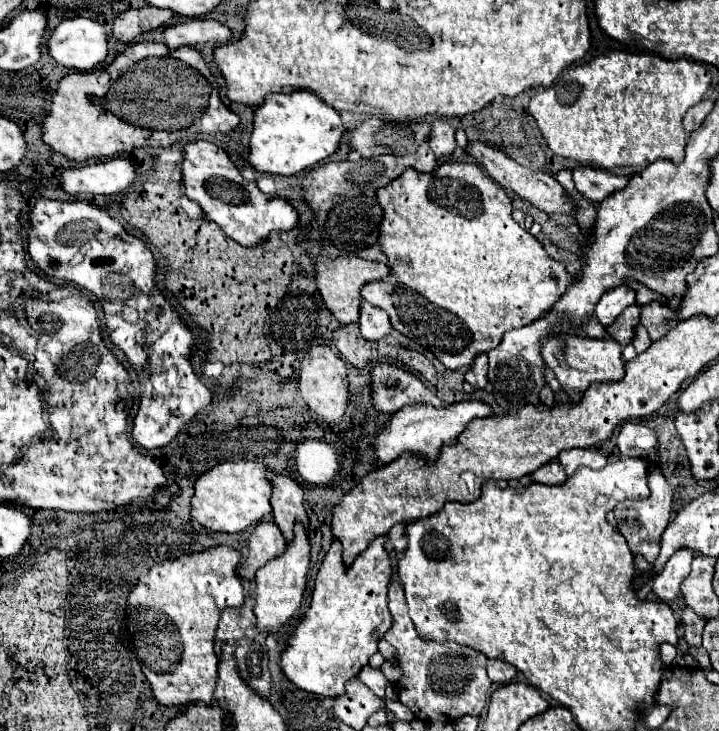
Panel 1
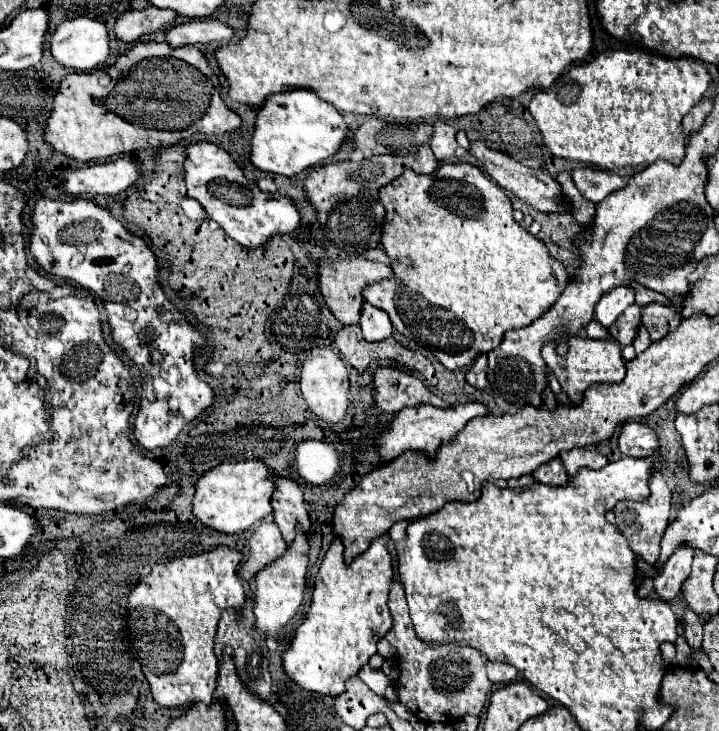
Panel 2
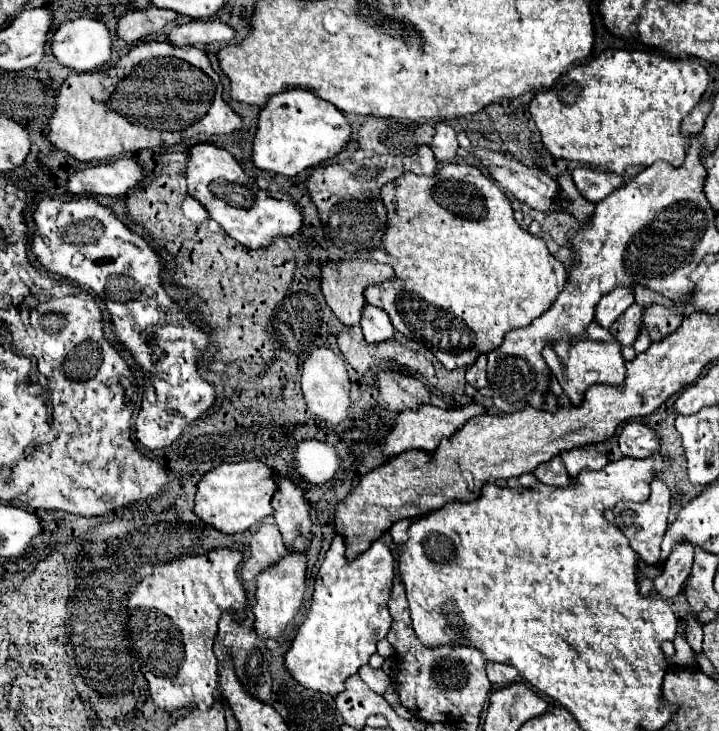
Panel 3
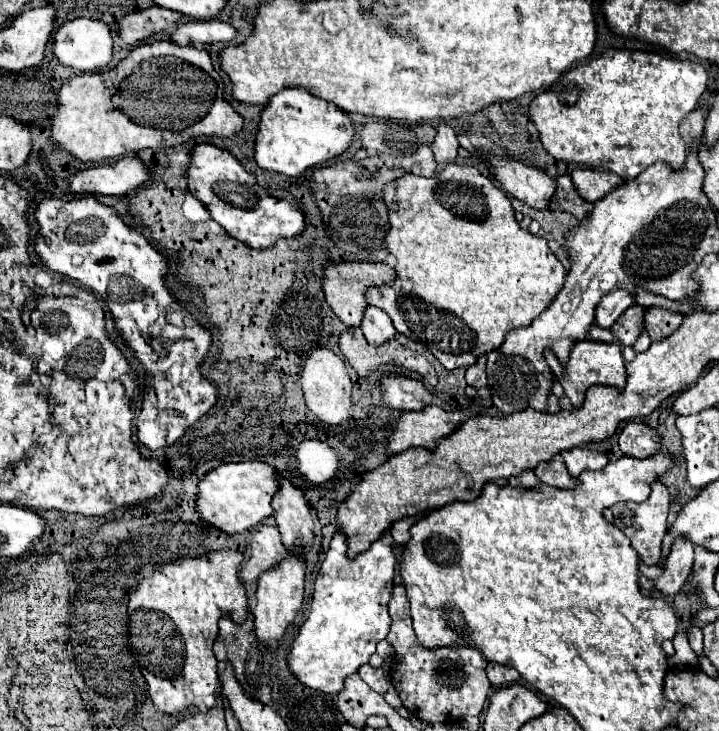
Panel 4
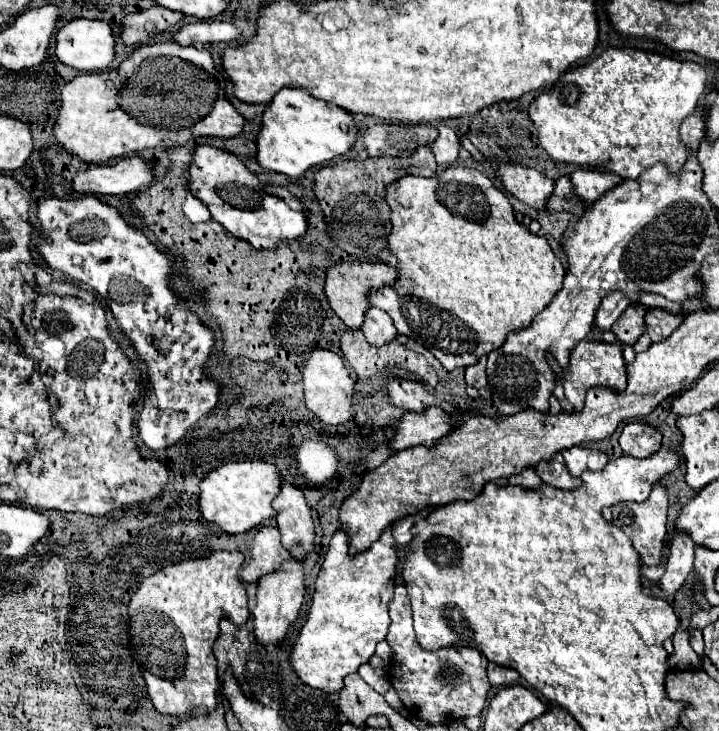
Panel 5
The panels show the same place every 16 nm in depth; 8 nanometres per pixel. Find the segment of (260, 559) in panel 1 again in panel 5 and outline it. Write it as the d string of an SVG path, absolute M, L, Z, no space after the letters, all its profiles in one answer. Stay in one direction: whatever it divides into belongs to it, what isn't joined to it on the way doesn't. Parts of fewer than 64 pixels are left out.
M274 524L262 526L252 540L252 558L242 566L240 576L244 582L258 582L262 574L268 574L288 560L290 552L280 542L280 532Z

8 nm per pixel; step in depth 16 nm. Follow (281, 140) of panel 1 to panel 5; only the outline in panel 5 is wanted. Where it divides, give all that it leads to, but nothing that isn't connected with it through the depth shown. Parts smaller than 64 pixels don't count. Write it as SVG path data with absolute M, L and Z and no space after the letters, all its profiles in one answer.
M284 88L262 114L260 132L256 136L256 162L266 170L298 178L312 166L346 154L354 144L354 132L356 124L342 108L324 104L324 100L308 96L308 92L300 88Z

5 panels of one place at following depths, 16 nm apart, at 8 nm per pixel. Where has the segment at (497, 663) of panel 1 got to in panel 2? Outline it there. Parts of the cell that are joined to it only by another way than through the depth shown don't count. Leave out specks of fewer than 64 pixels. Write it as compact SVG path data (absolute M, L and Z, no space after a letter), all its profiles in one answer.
M488 662L486 668L488 668L488 678L494 684L510 684L512 680L518 678L516 668L506 664L506 662Z

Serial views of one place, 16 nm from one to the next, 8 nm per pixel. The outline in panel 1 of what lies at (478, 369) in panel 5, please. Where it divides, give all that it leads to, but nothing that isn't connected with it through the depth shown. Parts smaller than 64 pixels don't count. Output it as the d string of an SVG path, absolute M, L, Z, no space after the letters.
M480 354L476 356L474 364L470 366L470 370L466 372L466 380L474 386L474 388L484 388L486 386L486 376L488 376L488 356Z

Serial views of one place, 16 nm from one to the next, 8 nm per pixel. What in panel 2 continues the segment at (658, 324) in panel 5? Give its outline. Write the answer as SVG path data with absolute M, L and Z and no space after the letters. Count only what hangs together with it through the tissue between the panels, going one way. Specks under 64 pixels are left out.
M652 302L642 308L642 326L648 330L654 342L664 338L672 330L672 326L676 326L676 322L680 322L680 316L672 306Z

